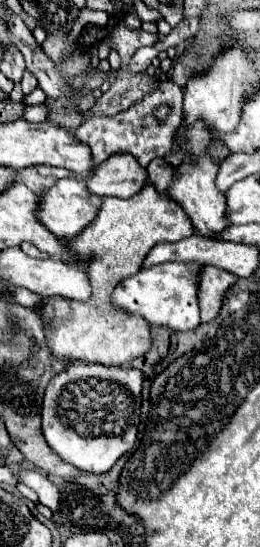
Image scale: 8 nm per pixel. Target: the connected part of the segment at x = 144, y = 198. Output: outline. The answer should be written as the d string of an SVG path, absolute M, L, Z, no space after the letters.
M145 184L145 188L127 198L105 198L97 218L85 232L81 232L75 240L71 240L71 248L81 256L91 260L79 262L79 266L89 274L93 294L87 302L69 302L63 298L49 298L39 308L45 328L47 340L53 350L53 356L67 358L73 362L97 362L105 366L131 366L131 362L143 356L151 348L151 326L141 316L129 316L119 308L113 308L111 294L113 288L137 274L149 250L161 242L177 242L195 232L189 216L173 204L167 196L161 196L153 184Z

